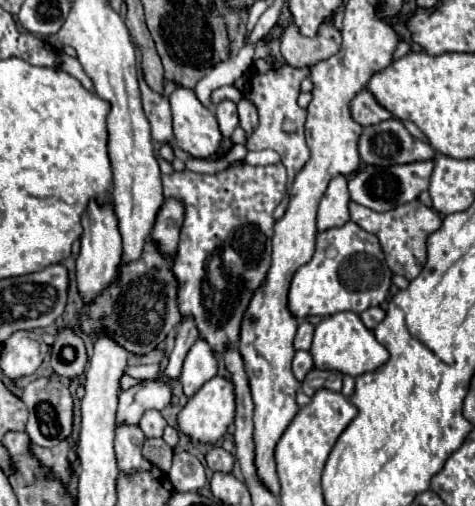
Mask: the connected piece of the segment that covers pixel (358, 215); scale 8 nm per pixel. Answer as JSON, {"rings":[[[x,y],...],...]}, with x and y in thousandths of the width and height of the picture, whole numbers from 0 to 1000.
{"rings":[[[739,395],[735,399],[735,423],[739,423],[739,435],[747,443],[756,443],[764,455],[773,455],[798,470],[819,530],[832,542],[853,545],[857,553],[878,549],[882,538],[891,534],[899,470],[903,470],[903,462],[920,458],[928,451],[928,439],[933,439],[928,427],[912,411],[899,411],[886,395],[857,399],[853,407],[836,407],[836,411],[815,415],[815,419],[789,419],[789,415],[777,415],[773,407],[760,407],[760,403]]]}

